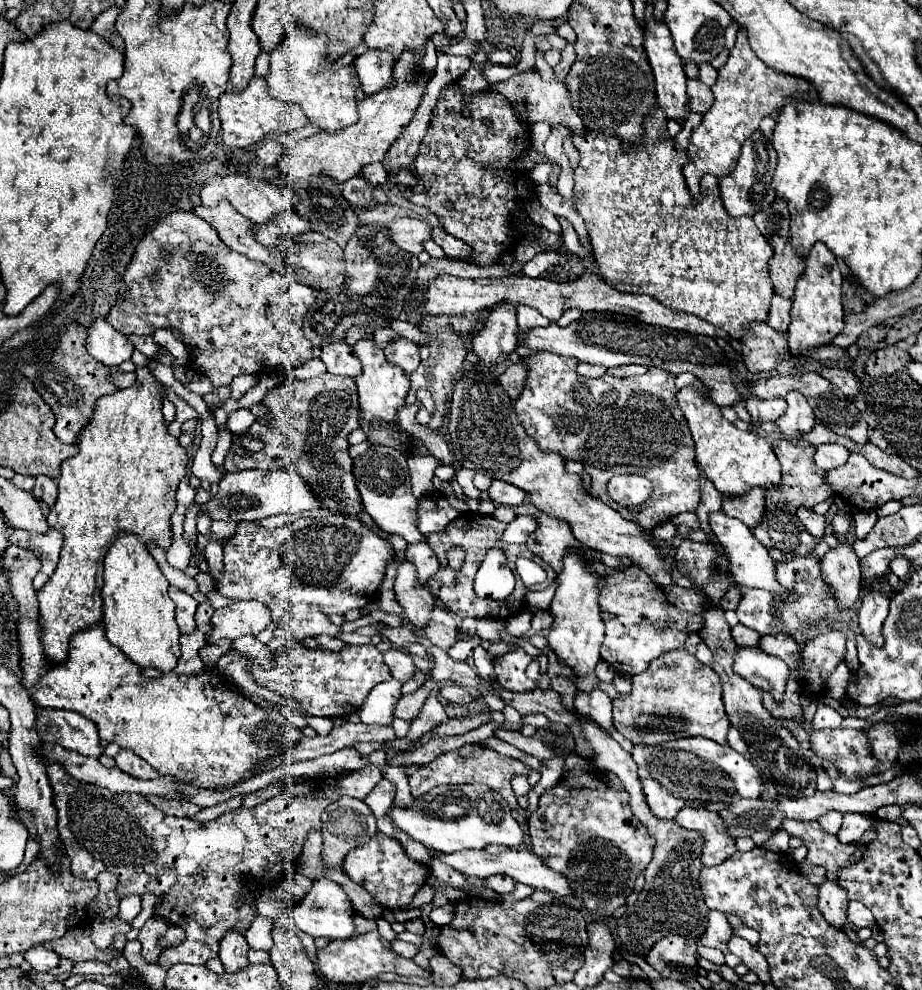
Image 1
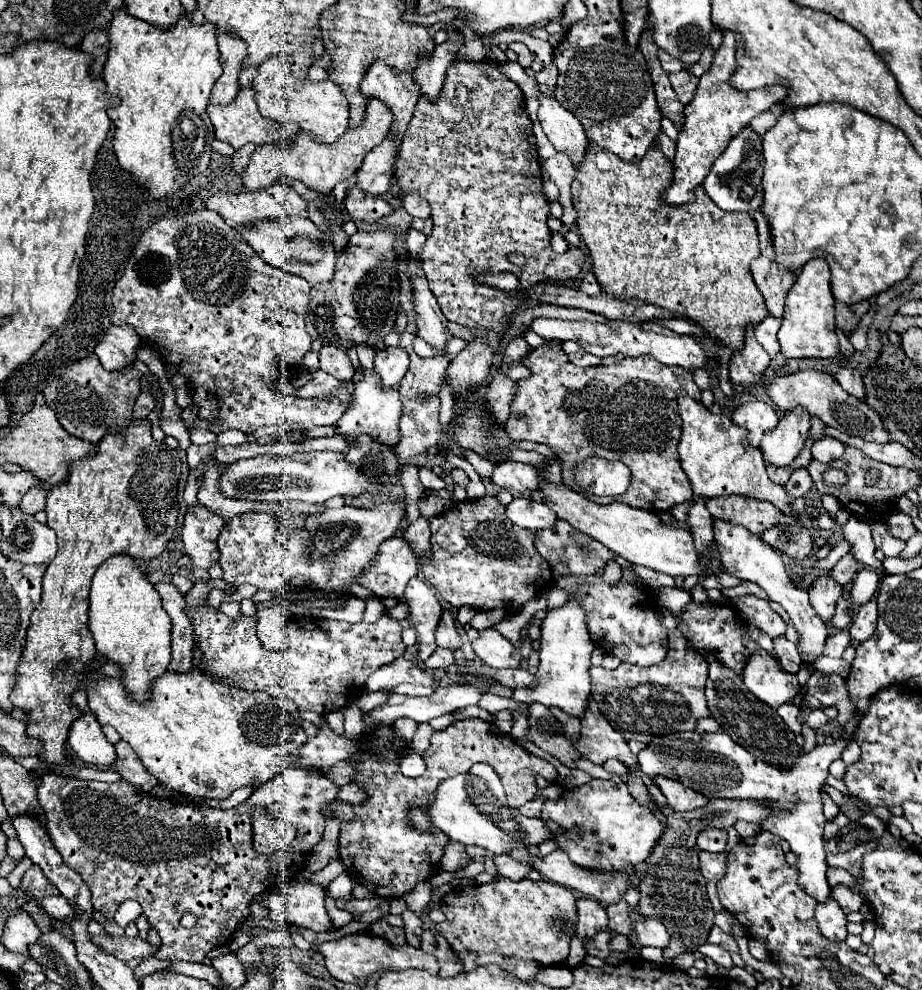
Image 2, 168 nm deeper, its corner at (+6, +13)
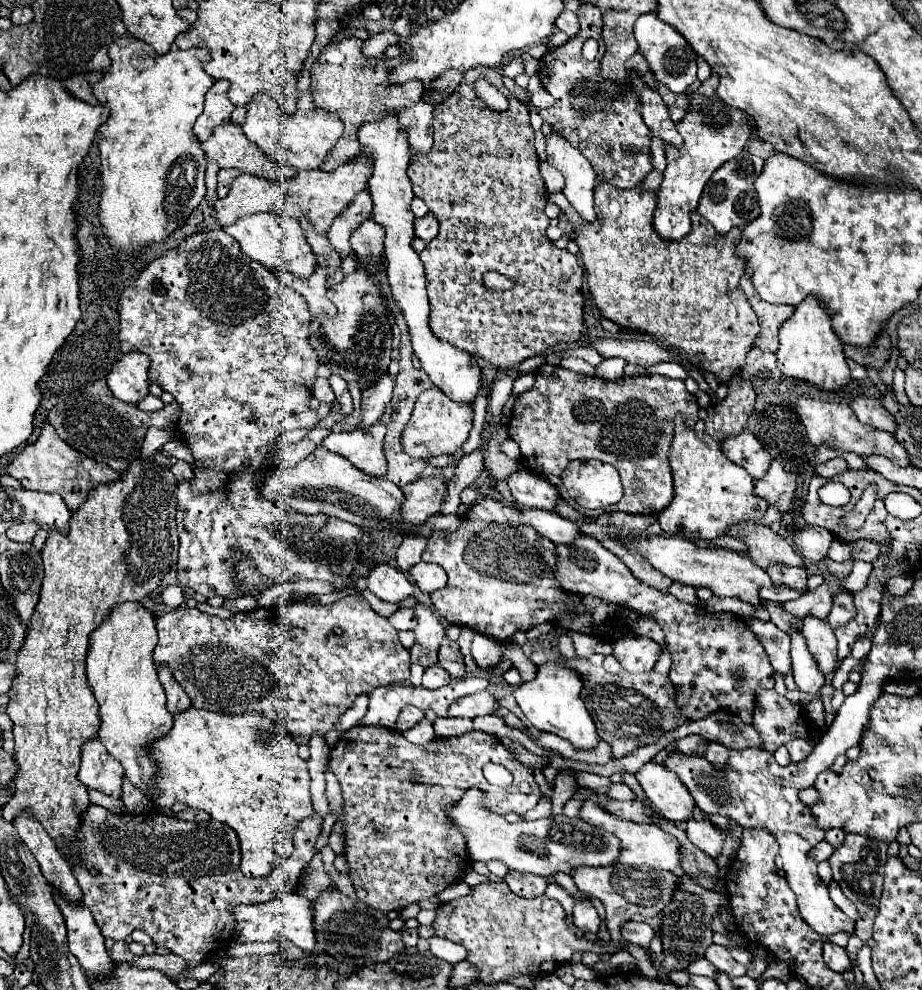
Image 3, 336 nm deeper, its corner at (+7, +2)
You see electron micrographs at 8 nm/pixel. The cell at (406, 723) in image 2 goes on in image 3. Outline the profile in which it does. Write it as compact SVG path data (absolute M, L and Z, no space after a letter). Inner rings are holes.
M406 706L402 712L400 712L400 716L398 716L398 722L396 722L396 730L398 732L406 732L406 730L410 730L412 726L416 726L420 720L422 720L422 710L420 708L416 708L416 706Z

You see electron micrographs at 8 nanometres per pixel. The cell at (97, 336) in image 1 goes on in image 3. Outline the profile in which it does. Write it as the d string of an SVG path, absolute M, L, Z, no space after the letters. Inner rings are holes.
M142 352L122 354L108 370L108 386L118 400L136 404L148 394L148 358Z

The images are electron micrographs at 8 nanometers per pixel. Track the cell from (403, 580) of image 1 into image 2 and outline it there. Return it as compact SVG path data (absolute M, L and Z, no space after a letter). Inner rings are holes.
M413 579L405 589L405 603L409 605L409 623L417 631L417 647L419 659L426 661L427 657L437 649L435 645L435 627L441 617L441 603L437 599L435 589L421 579Z

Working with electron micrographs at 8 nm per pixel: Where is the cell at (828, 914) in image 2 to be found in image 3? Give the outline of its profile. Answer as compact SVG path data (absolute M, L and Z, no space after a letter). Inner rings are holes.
M830 940L824 942L824 962L826 962L834 972L840 972L840 974L846 972L846 970L852 966L846 948L836 946L836 944L832 944Z

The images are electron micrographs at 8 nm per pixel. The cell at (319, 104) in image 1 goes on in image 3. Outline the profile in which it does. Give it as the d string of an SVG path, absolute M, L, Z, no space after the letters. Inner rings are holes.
M256 92L246 108L248 116L242 124L244 134L254 144L258 144L272 160L292 166L296 170L318 168L344 132L344 122L336 118L330 110L316 108L312 112L294 112L290 116L284 116L280 104L268 92Z

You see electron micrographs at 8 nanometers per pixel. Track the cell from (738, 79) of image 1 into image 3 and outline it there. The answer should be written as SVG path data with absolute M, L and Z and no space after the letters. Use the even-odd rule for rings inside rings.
M712 74L702 86L690 96L688 114L676 124L678 132L684 138L682 148L668 148L666 158L668 166L664 170L664 180L658 190L658 206L654 212L654 230L662 238L682 238L690 232L690 212L696 210L700 194L714 174L724 162L736 158L746 140L752 136L752 118L746 112L730 108L716 96L716 88L720 84L720 76Z

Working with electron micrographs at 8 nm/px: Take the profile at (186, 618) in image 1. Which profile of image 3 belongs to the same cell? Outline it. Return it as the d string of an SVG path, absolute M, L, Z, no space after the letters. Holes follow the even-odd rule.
M162 664L162 666L158 668L158 676L160 676L160 682L162 682L164 692L166 692L166 698L168 698L166 708L168 708L172 714L186 710L192 702L190 702L186 690L184 690L184 686L176 682L174 674L170 672L170 666L168 666L168 664Z

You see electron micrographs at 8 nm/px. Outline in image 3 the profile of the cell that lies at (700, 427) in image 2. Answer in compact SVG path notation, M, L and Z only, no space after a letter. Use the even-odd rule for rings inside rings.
M682 414L676 416L674 426L674 444L670 448L674 500L670 508L658 514L662 530L688 540L714 540L722 536L730 524L748 518L760 520L768 510L768 502L754 494L754 480L750 474L726 458L718 440L706 432L690 430L684 424Z

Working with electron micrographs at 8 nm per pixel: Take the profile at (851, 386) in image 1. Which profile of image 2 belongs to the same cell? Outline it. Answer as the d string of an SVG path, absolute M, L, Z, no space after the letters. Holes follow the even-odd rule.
M843 367L843 369L835 375L835 379L839 381L839 385L841 385L849 395L853 395L853 397L857 397L859 401L863 401L863 397L865 397L863 377L861 377L855 369L847 369L847 367Z

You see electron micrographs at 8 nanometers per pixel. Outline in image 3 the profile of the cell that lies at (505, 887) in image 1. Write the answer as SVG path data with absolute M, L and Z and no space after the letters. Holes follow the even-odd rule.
M510 870L504 876L504 882L510 886L510 890L522 898L536 898L544 894L544 888L548 884L546 878L534 876L534 874L524 874L524 872L514 872Z

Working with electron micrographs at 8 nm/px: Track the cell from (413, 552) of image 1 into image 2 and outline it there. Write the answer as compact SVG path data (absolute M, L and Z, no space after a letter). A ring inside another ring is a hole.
M391 537L379 547L379 557L357 581L377 597L403 597L407 581L417 575L417 555L403 537Z

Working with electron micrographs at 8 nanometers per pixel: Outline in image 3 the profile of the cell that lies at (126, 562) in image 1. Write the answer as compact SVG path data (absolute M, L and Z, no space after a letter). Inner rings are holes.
M122 602L110 610L108 618L98 628L92 630L88 642L88 656L86 656L88 682L100 704L102 724L98 730L98 738L106 746L106 750L124 766L128 780L148 794L152 788L152 776L156 772L156 766L148 760L144 750L150 742L154 742L154 738L164 736L172 728L172 716L166 710L166 696L158 680L158 670L154 662L156 644L158 644L158 636L156 636L156 624L152 612L146 610L140 602Z

